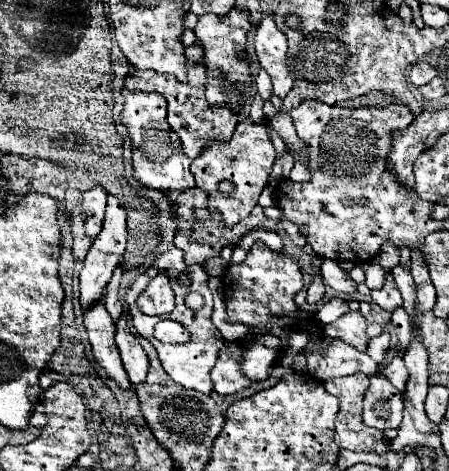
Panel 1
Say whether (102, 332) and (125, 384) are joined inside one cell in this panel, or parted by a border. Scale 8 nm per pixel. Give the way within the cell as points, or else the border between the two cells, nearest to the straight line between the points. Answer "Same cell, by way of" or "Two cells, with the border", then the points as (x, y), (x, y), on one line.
Same cell, by way of (107, 358)

